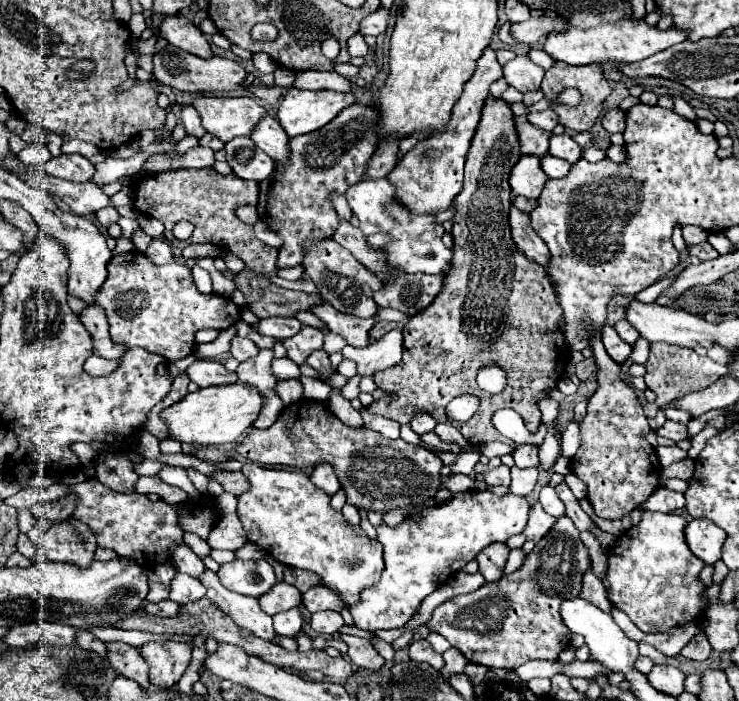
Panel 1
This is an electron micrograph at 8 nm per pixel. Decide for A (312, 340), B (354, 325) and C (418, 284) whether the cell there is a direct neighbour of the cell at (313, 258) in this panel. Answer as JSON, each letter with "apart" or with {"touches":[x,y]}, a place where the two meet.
{"A":"apart","B":{"touches":[348,313]},"C":{"touches":[374,293]}}

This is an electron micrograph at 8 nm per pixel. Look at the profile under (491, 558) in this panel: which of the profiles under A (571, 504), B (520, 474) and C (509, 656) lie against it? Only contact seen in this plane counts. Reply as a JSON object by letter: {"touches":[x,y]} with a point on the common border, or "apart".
{"A":"apart","B":"apart","C":{"touches":[495,581]}}

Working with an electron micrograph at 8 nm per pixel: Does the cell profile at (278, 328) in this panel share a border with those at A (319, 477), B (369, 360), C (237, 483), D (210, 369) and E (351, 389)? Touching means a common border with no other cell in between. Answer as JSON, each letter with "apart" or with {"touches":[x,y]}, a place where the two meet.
{"A":"apart","B":"apart","C":"apart","D":"apart","E":"apart"}

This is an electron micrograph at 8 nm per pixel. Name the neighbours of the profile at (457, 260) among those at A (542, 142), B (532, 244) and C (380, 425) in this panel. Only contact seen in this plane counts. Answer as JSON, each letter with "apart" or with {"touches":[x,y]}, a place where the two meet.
{"A":{"touches":[517,136]},"B":{"touches":[516,245]},"C":{"touches":[384,417]}}

